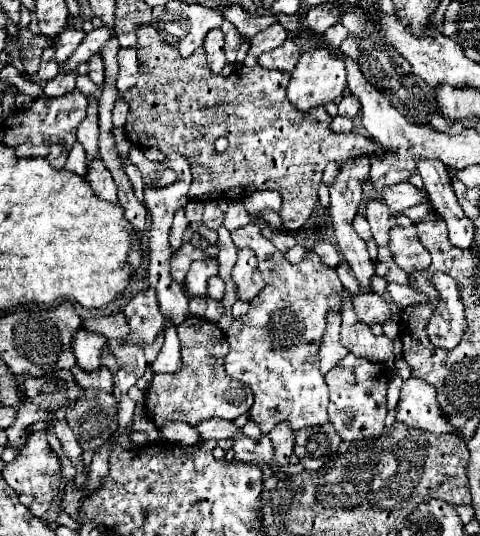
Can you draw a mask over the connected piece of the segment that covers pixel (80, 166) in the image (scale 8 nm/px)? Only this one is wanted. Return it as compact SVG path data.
M78 141L74 143L72 151L68 153L68 161L66 161L64 169L72 171L72 173L78 173L82 177L86 175L86 151L84 151L84 147Z

